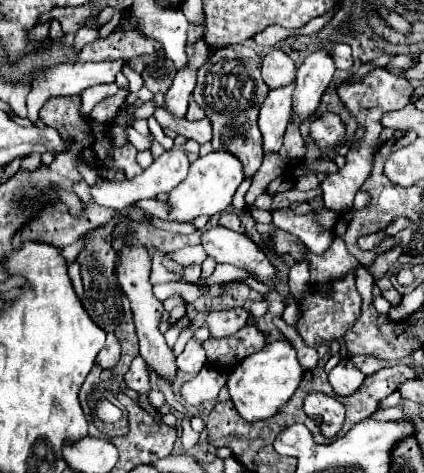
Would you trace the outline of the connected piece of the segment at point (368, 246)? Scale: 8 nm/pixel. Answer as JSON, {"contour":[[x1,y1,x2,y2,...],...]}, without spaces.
{"contour":[[375,233,375,235,361,237,361,239,359,239,359,247,361,247,363,251,371,251,371,249,375,249,375,247,379,245,381,239,385,239,385,235,387,235,387,233]]}

